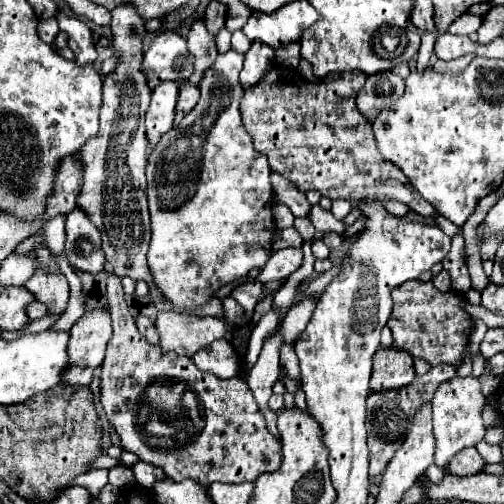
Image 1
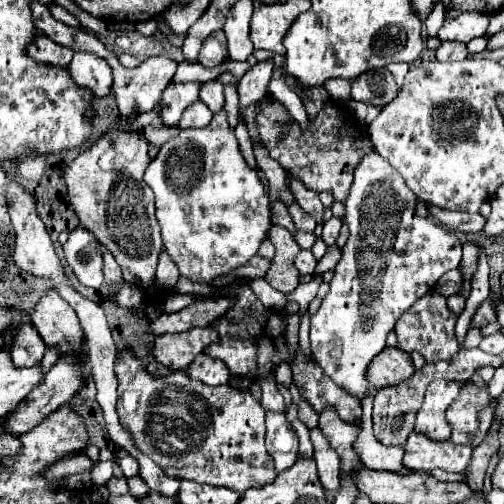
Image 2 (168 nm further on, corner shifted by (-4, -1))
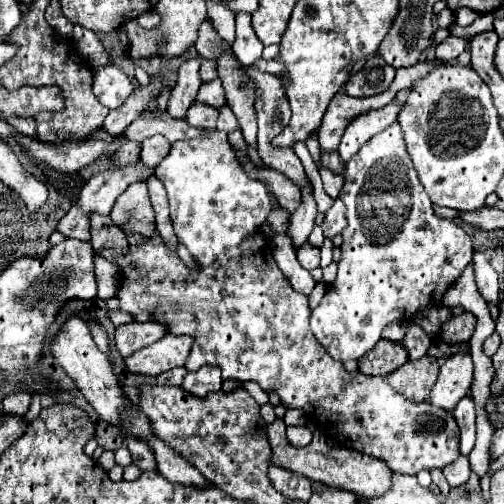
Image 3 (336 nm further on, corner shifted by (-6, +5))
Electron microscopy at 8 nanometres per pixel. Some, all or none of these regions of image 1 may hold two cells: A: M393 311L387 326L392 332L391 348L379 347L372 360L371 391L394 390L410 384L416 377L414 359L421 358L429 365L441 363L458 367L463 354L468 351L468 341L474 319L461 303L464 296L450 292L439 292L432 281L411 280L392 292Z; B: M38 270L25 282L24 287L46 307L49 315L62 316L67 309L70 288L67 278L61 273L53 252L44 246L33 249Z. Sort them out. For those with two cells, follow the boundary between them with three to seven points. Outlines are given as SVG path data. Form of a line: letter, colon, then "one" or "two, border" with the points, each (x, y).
A: two, border (392, 347), (404, 350), (413, 359)
B: one

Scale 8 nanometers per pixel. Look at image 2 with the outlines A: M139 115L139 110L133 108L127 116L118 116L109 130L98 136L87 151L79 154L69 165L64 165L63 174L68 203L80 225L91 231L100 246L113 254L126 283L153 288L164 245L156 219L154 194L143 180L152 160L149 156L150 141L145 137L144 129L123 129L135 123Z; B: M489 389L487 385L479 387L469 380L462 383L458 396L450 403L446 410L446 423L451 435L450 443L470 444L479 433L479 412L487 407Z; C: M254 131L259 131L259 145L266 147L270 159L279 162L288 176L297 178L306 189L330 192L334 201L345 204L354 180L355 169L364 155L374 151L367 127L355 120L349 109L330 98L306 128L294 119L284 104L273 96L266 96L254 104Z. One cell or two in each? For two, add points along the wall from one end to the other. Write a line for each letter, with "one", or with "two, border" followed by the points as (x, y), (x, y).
A: one
B: one
C: one

